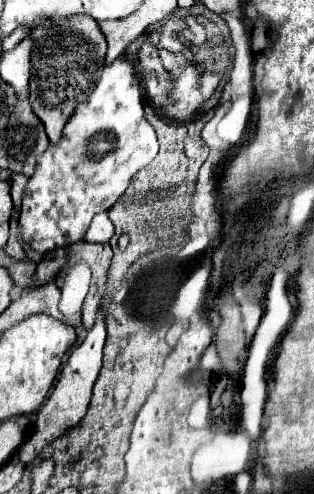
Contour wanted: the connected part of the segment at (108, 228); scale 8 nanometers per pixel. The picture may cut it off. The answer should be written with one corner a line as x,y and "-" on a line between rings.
99,213
93,217
93,223
89,227
89,233
85,235
87,243
109,243
113,237
113,223
109,221
107,213

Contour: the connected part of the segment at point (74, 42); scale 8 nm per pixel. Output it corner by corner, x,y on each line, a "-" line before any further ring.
89,15
43,21
29,31
29,37
33,39
29,99
35,115
45,125
49,141
53,143
61,137
61,129
65,127
65,121
71,117
73,109
89,95
97,83
97,77
101,77
107,43
101,29

